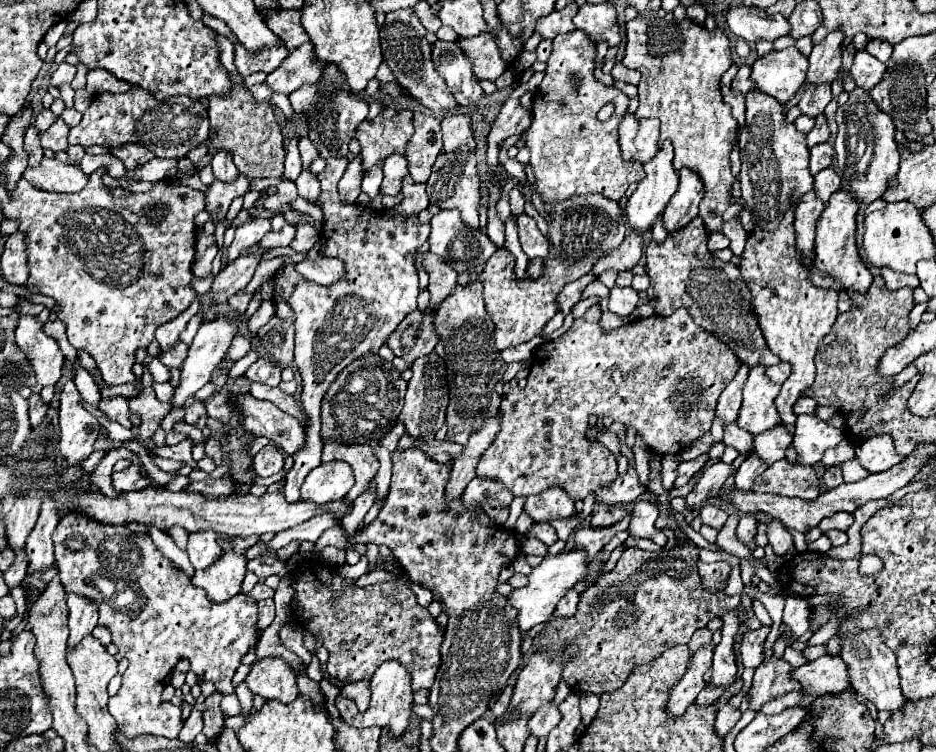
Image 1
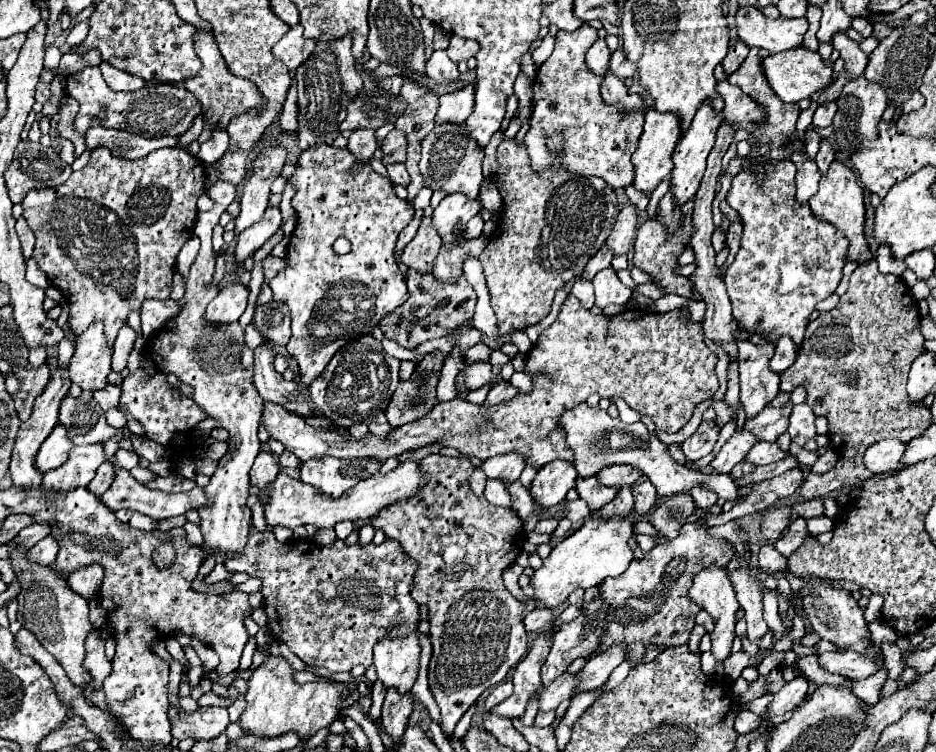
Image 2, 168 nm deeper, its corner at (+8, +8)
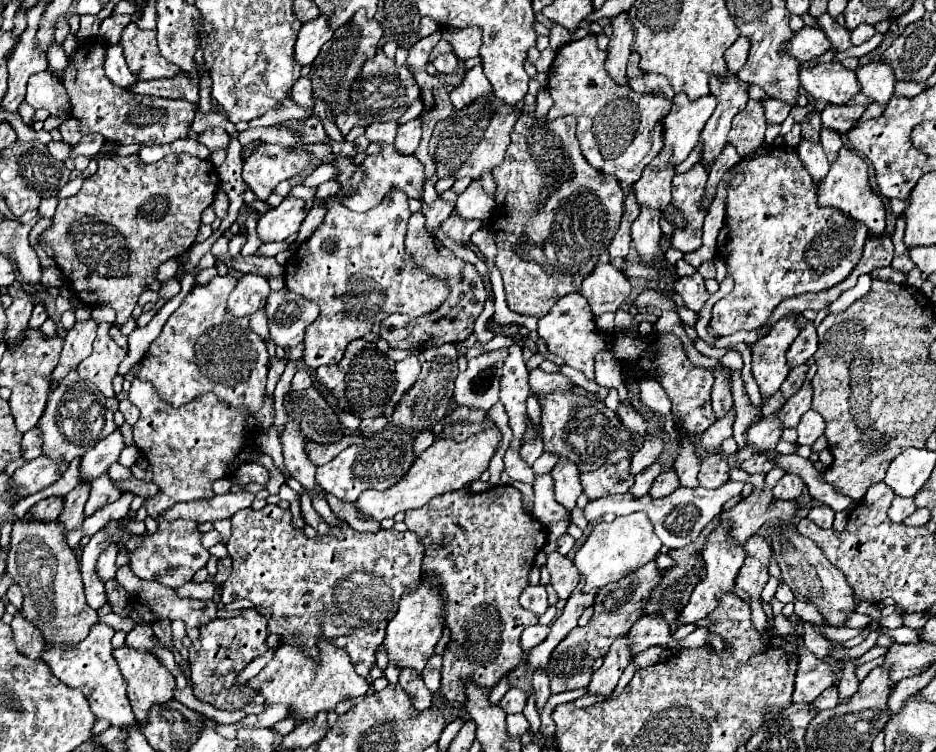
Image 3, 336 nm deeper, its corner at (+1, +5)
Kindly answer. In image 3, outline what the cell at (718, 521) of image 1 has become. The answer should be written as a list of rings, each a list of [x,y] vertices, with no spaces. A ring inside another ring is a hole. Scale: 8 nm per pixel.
[[[710,453],[702,461],[702,467],[700,467],[700,473],[698,473],[698,481],[706,489],[718,489],[728,481],[728,471],[730,471],[730,465],[728,465],[726,455]]]

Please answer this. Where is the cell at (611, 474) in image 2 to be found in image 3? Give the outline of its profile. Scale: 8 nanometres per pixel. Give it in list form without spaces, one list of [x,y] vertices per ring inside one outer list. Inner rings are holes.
[[[650,433],[642,445],[642,449],[632,457],[632,465],[630,465],[630,473],[640,473],[644,471],[646,467],[650,467],[658,455],[662,453],[664,449],[664,439],[660,437],[660,433]]]

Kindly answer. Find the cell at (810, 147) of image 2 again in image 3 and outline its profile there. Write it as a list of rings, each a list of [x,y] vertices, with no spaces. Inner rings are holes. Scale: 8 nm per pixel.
[[[818,111],[808,115],[808,117],[804,117],[800,125],[802,125],[802,137],[806,137],[810,141],[816,141],[816,143],[820,141],[820,127],[822,127],[822,123],[820,123],[820,113]]]

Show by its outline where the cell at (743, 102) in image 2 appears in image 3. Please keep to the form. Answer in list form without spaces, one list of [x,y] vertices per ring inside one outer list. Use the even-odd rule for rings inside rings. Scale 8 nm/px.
[[[768,99],[768,101],[762,101],[762,103],[764,103],[764,109],[766,109],[766,121],[768,123],[782,123],[792,109],[792,105],[778,101],[778,99]]]

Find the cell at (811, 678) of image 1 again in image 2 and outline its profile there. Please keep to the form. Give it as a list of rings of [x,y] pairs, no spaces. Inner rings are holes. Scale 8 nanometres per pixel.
[[[825,652],[819,654],[821,668],[829,670],[831,674],[841,674],[849,680],[863,680],[871,674],[875,674],[881,666],[873,666],[873,658],[865,658],[857,652]]]

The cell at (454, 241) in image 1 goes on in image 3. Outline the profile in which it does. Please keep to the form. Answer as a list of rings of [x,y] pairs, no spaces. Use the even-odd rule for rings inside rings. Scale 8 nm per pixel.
[[[472,181],[468,185],[468,189],[456,201],[456,211],[464,219],[486,219],[486,217],[492,217],[494,209],[496,209],[496,203],[482,189],[480,181]]]

